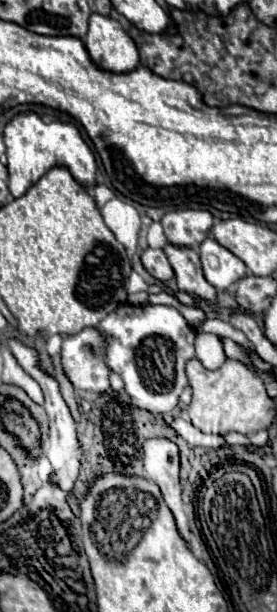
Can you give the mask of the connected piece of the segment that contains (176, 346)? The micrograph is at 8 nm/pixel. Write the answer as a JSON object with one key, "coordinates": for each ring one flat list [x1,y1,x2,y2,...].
{"coordinates":[[120,305,96,327,104,339,104,357,110,371,118,373,134,407,148,413,170,413,188,385,184,365,194,357,196,333,186,319,164,305]]}

